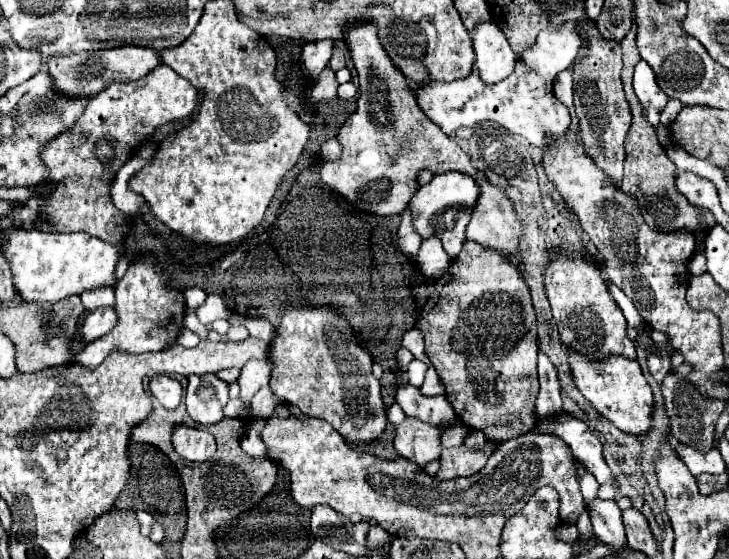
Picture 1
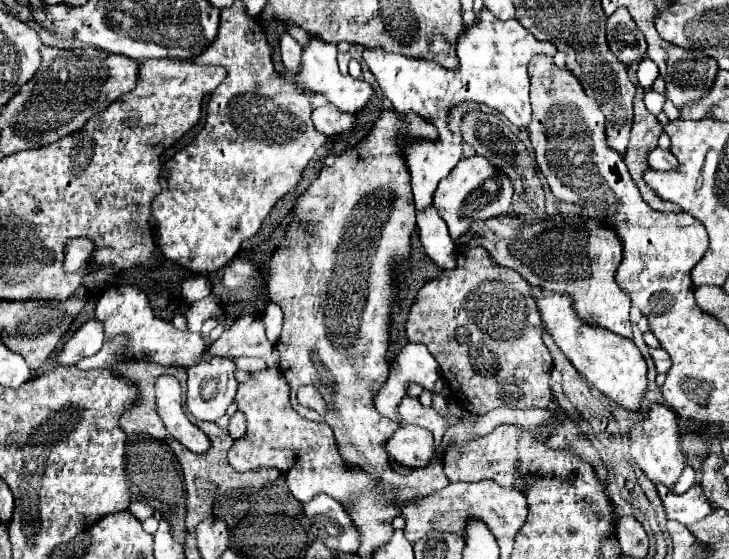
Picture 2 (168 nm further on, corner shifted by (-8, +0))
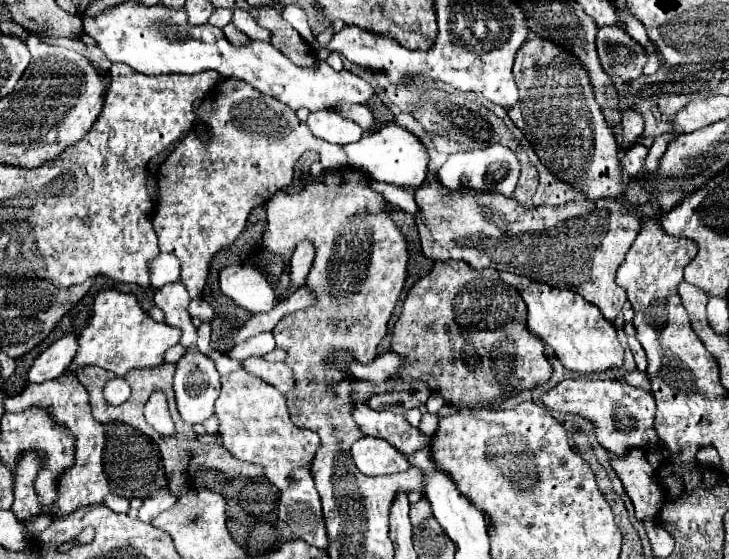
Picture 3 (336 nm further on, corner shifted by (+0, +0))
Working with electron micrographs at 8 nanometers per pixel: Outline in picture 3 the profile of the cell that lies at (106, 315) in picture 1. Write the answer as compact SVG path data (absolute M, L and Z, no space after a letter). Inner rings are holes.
M66 334L34 360L26 384L42 384L58 378L68 368L68 362L72 362L72 354L76 354L76 334Z

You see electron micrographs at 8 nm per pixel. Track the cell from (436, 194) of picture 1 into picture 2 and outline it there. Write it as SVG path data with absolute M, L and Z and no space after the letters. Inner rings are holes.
M472 156L466 160L460 160L452 172L438 184L434 192L434 208L448 224L450 236L454 242L458 242L464 234L468 234L470 226L478 220L508 214L510 202L512 202L512 184L506 174L496 170L486 158Z

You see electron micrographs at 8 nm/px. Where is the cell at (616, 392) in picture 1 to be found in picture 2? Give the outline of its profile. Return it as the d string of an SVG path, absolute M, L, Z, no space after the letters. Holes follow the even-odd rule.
M532 288L532 292L538 302L538 310L542 322L546 324L546 330L554 336L554 342L568 356L578 374L584 376L592 388L614 400L618 406L632 412L640 412L640 404L648 388L648 368L636 344L608 330L582 324L576 314L572 314L572 302L568 302L568 294L552 294L542 288Z

